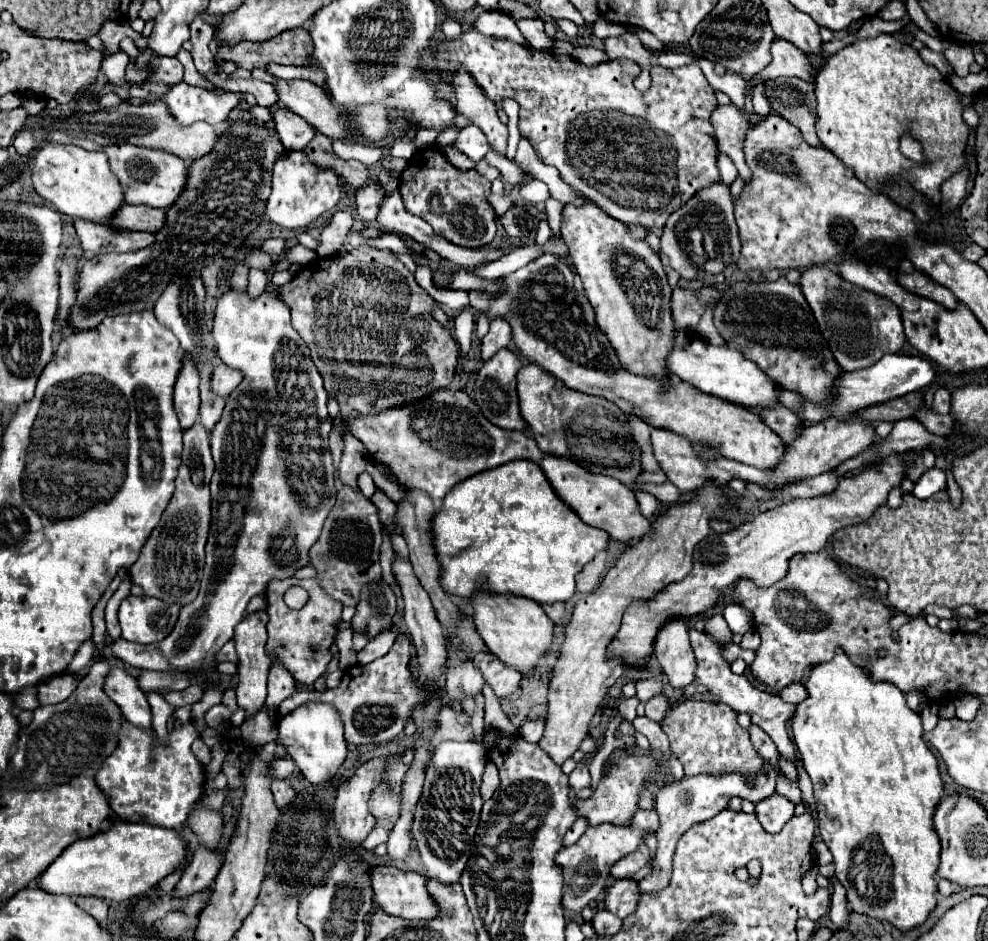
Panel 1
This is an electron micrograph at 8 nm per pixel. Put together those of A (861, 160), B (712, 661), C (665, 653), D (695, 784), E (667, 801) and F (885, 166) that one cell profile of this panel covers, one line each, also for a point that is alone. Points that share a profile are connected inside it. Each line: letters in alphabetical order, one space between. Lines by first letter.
A F
B
C
D E

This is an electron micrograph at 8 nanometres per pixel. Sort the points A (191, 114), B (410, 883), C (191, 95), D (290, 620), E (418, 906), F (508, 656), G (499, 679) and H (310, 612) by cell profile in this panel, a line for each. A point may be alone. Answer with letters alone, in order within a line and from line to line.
A C
B E
D H
F
G

